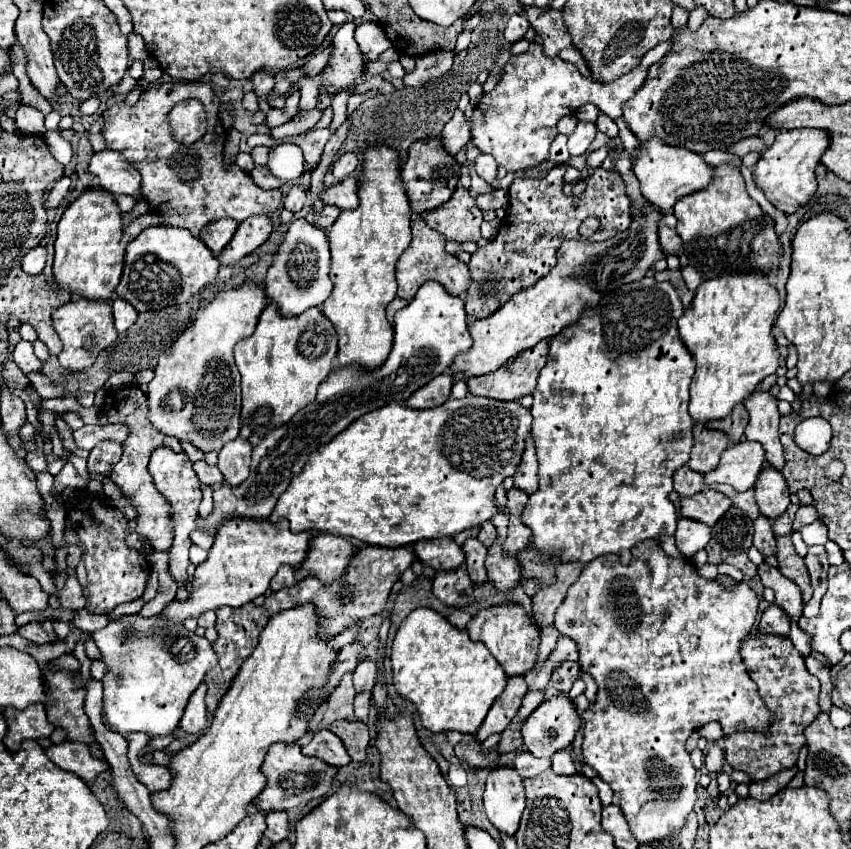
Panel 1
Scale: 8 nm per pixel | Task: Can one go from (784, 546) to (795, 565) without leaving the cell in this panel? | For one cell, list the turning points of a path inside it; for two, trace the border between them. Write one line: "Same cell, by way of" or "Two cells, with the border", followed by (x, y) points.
Same cell, by way of (784, 562)

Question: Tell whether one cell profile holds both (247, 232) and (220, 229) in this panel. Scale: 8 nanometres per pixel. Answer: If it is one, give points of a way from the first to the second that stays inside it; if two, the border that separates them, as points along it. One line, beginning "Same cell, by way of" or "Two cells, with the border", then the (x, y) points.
Two cells, with the border (217, 257), (223, 253), (227, 244), (233, 239), (238, 223)

